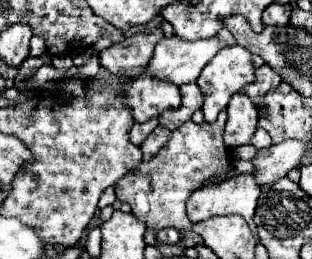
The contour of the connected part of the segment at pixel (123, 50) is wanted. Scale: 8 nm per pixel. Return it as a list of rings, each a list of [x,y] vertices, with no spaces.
[[[114,43],[112,47],[100,51],[100,65],[114,75],[128,73],[130,77],[136,77],[148,65],[152,51],[154,51],[152,43],[142,45]]]

